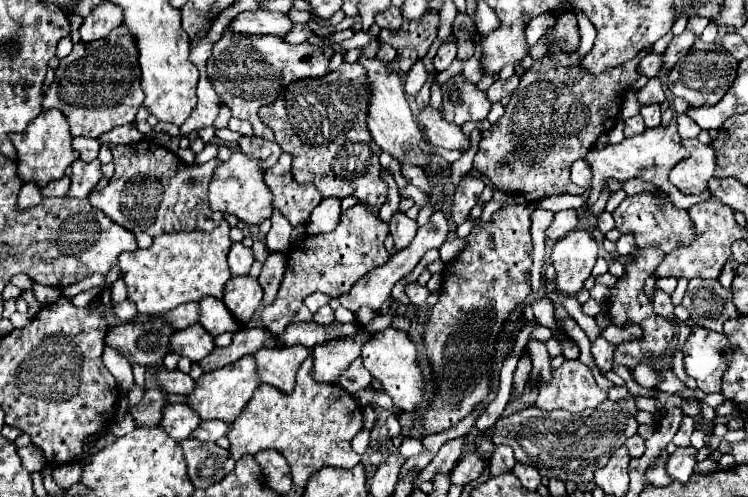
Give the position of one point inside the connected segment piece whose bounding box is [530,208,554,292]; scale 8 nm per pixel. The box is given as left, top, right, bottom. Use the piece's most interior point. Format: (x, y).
(541, 220)

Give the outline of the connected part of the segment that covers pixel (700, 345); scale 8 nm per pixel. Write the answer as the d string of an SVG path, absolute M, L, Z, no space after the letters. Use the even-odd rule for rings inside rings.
M700 326L692 328L688 340L684 342L684 368L706 394L720 392L720 382L730 356L732 352L726 336Z

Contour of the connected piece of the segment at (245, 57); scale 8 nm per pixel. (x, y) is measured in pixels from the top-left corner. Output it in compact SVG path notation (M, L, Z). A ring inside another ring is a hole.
M224 30L222 38L214 42L206 72L222 104L226 104L232 110L232 116L248 120L256 136L272 140L274 134L258 118L260 106L272 104L280 96L280 90L296 80L328 74L328 62L332 54L334 54L334 48L330 44L318 44L318 46L310 42L290 44L280 36L270 36L270 38L246 36L232 30Z

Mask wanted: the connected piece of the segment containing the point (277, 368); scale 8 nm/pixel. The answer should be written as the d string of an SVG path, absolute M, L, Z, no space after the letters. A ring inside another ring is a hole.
M302 344L262 348L256 352L258 376L262 382L270 386L282 392L290 392L294 388L296 372L308 356L310 356L310 350Z

